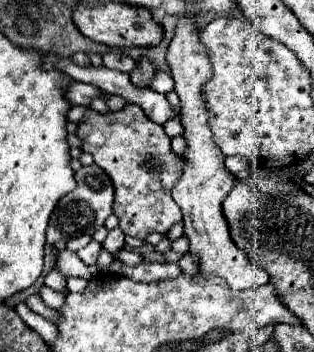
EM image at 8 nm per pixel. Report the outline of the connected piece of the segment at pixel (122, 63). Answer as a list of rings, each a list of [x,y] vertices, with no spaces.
[[[110,52],[110,54],[104,54],[102,58],[104,58],[104,66],[106,66],[106,68],[118,70],[118,72],[130,74],[130,72],[136,68],[136,62],[134,62],[130,56],[122,54],[122,52],[116,52],[116,54]]]

